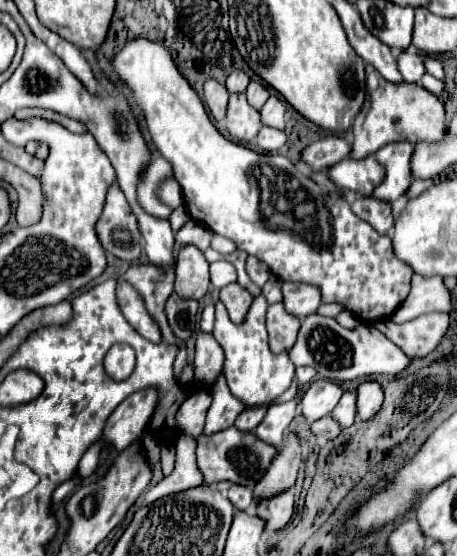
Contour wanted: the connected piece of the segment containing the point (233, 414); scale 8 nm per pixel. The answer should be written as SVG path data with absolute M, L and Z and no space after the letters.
M223 373L215 379L215 383L211 383L209 393L213 397L213 403L207 413L207 423L205 423L203 435L213 435L213 433L219 433L219 431L231 427L235 423L237 415L245 409L245 403L231 395Z

